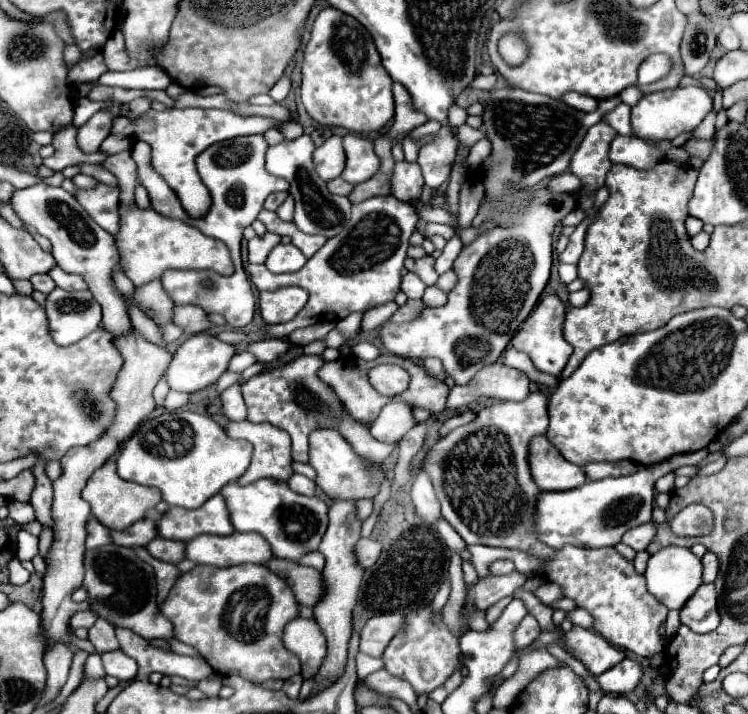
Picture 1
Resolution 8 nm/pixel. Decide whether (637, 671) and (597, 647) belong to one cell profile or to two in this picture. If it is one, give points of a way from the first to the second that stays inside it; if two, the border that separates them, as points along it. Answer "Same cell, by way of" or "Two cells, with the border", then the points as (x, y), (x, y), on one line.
Two cells, with the border (596, 677), (599, 676), (599, 674), (602, 674), (603, 672), (609, 670), (609, 668), (615, 666), (615, 664), (620, 664), (627, 656)

